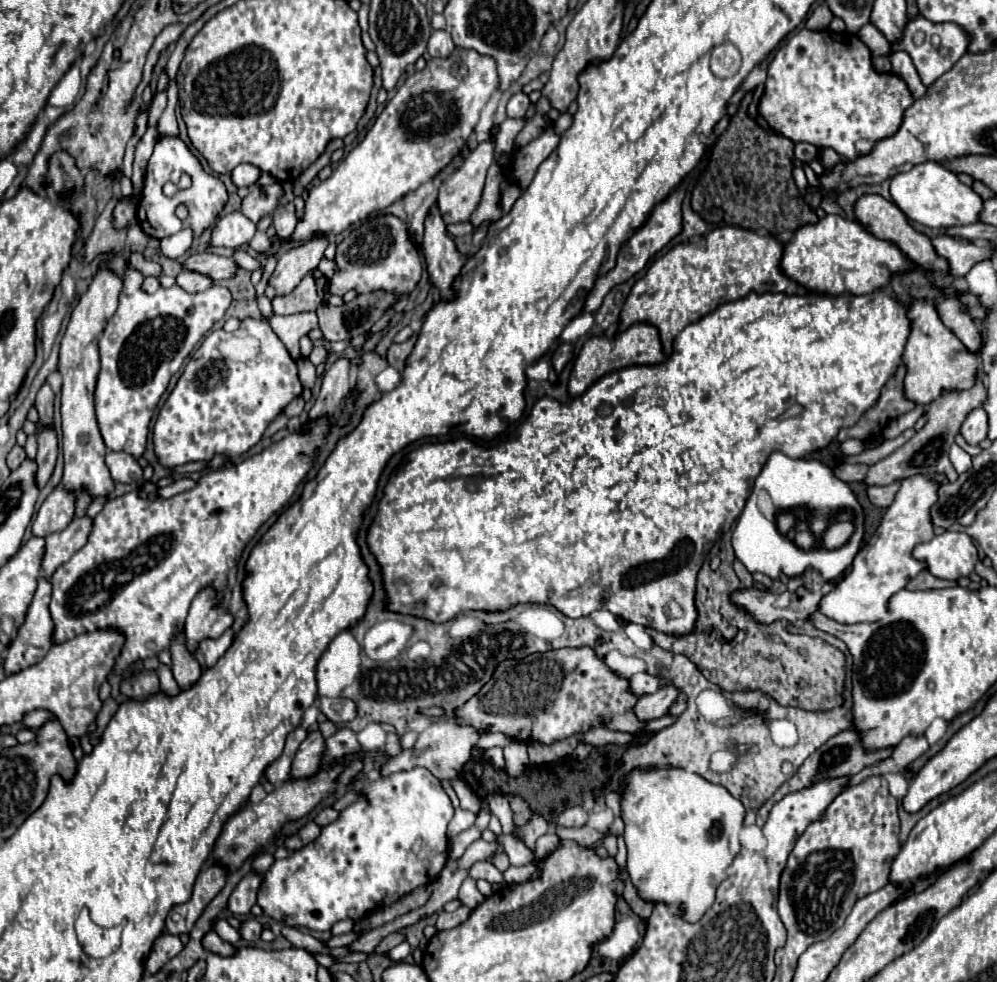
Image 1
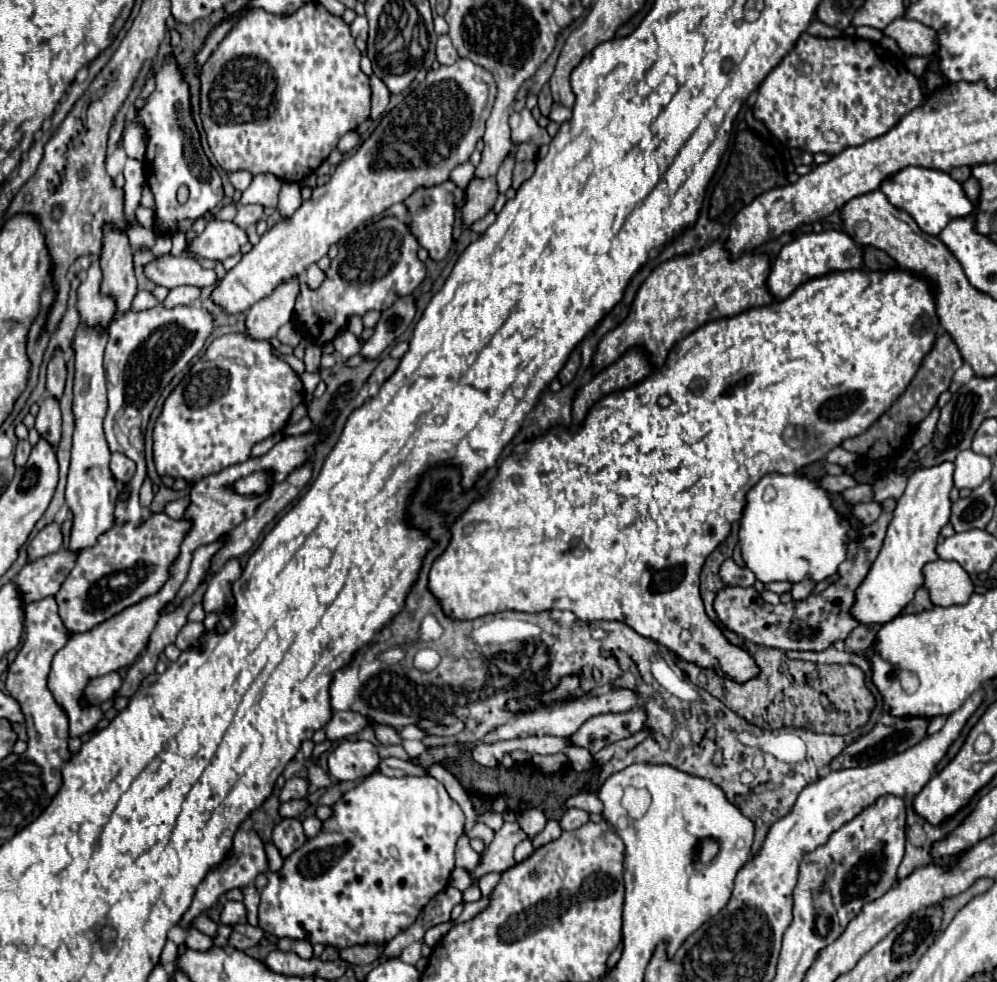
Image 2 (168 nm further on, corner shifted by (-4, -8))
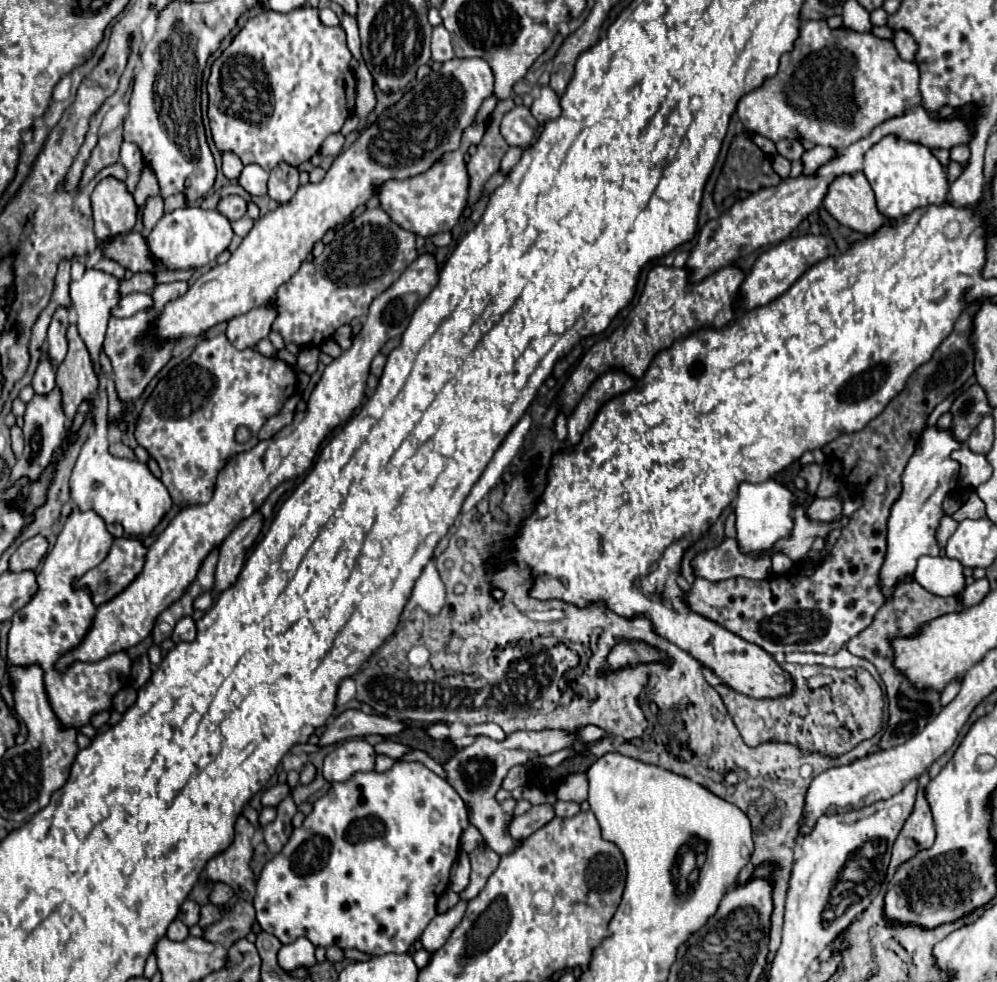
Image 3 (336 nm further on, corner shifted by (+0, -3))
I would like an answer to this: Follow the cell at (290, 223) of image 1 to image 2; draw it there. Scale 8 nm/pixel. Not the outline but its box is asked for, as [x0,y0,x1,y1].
[279,182,301,216]

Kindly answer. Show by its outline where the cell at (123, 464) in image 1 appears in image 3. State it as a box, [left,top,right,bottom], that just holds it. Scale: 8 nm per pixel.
[109,443,135,459]

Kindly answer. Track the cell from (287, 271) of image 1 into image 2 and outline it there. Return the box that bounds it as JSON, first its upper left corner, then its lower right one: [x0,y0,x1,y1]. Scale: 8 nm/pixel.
[245,280,299,340]

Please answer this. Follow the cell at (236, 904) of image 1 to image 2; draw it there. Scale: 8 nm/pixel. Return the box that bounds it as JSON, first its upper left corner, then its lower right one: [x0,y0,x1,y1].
[219,902,247,926]

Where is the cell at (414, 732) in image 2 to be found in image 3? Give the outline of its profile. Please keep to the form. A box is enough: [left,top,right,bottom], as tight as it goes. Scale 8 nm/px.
[425,723,447,739]

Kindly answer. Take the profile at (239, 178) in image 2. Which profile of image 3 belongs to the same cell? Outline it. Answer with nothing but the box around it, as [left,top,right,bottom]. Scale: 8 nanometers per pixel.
[223,153,243,179]

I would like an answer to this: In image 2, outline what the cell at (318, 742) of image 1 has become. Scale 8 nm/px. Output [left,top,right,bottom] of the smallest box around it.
[279,778,307,802]

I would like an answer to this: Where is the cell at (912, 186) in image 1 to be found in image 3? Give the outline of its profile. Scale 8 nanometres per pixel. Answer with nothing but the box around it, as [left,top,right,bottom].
[863,137,951,219]

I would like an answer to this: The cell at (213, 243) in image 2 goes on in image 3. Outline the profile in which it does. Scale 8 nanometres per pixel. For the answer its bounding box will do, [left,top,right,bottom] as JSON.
[147,207,233,271]

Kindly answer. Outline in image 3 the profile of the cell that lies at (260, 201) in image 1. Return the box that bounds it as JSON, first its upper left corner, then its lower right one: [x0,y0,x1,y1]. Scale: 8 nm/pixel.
[217,195,247,221]

